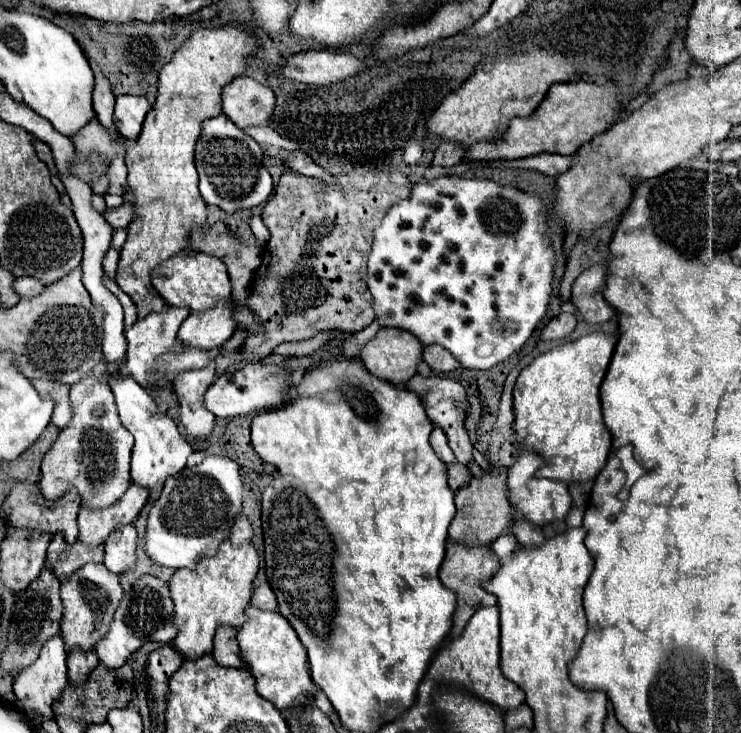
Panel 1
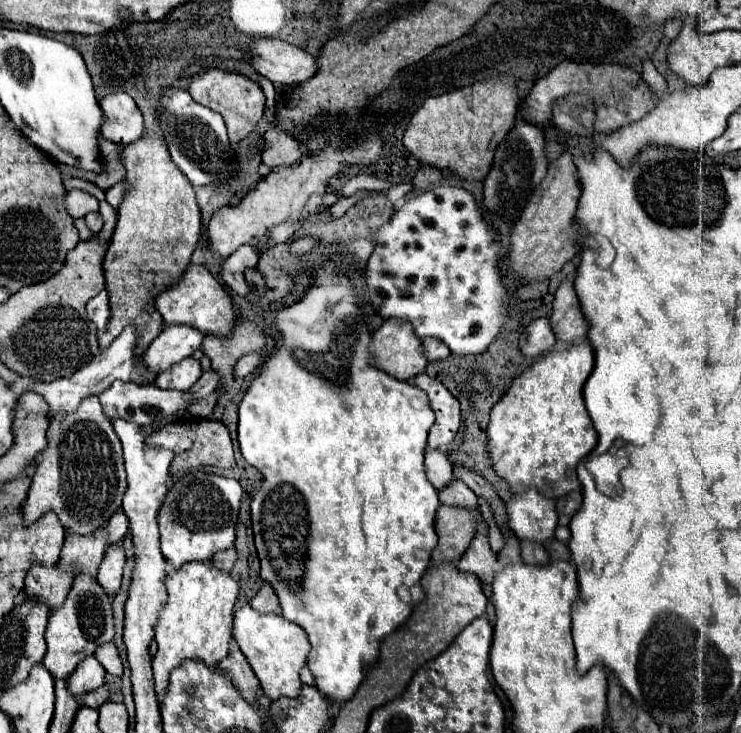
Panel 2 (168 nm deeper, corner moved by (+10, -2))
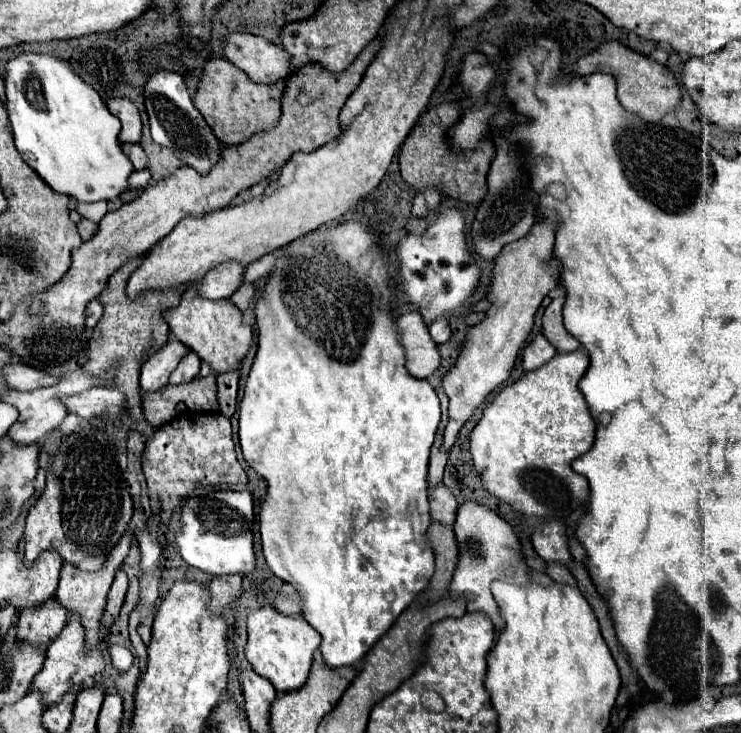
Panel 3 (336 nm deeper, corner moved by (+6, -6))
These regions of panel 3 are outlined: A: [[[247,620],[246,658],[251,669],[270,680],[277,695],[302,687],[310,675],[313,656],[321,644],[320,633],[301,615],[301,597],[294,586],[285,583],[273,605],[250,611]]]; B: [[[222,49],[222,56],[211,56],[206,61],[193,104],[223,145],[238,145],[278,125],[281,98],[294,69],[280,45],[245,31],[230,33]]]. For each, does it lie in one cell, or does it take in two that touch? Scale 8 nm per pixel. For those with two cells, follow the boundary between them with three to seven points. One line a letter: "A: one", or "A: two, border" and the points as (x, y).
A: two, border (273, 604), (275, 608), (284, 614), (300, 615)
B: two, border (222, 56), (256, 82), (271, 83), (278, 79), (286, 79)

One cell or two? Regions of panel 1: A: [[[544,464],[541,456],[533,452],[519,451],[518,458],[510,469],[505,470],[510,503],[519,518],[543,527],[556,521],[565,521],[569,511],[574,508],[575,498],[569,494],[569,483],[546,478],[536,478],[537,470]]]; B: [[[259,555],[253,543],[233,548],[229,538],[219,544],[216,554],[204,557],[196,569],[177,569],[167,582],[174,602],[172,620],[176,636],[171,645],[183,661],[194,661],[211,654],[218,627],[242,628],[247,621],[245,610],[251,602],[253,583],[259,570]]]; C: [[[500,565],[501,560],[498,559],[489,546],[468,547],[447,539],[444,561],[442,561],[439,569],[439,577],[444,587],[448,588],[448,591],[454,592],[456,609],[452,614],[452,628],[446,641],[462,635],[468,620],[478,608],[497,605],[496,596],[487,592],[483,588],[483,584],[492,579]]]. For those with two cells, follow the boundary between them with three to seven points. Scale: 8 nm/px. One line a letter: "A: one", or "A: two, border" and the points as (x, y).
A: one
B: one
C: one

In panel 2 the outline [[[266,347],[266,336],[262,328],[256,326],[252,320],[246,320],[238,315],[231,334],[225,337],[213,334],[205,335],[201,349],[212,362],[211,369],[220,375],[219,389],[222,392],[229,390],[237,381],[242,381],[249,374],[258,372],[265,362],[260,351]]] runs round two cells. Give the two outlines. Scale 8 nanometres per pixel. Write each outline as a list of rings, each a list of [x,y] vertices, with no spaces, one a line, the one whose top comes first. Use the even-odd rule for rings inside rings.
[[[238,315],[230,335],[205,335],[201,349],[210,358],[211,369],[220,375],[219,389],[225,392],[237,382],[234,367],[238,360],[250,352],[261,351],[264,347],[266,336],[262,328],[256,326],[252,320]]]
[[[260,351],[250,352],[242,356],[234,367],[234,377],[236,381],[242,381],[249,374],[252,374],[252,372],[258,372],[264,362],[265,358],[260,354]]]

